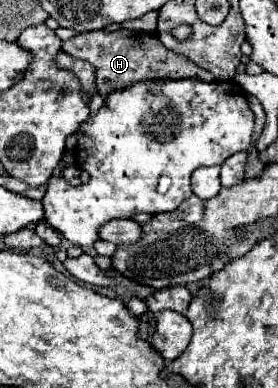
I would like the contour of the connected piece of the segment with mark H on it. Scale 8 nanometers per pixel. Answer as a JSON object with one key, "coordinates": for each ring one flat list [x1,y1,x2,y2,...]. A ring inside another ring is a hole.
{"coordinates":[[119,29,113,33,105,31,91,31,79,33,73,39,63,41,63,51,75,59,83,59,95,67,95,81,97,89,103,97,109,95,113,89,121,89,125,85,147,81,147,79,187,79,195,77,201,81,213,81,215,77,205,71,203,67,191,63,187,57,167,49,155,33,141,33,141,31,127,31]]}

